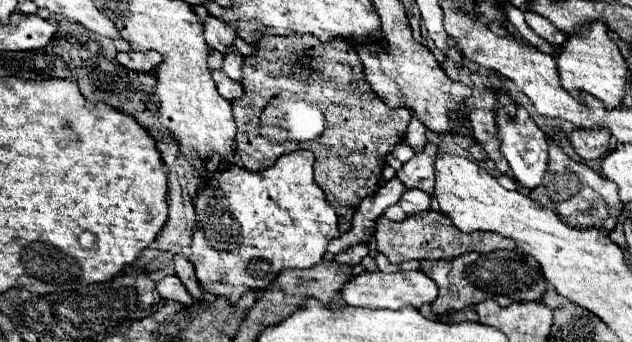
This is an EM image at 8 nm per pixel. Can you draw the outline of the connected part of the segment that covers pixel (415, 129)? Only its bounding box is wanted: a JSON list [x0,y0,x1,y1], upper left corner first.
[405,119,429,153]

